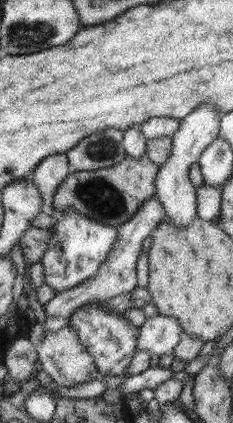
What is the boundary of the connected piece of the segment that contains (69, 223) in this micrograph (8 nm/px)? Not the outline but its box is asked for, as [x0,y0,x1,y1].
[40,209,118,293]

